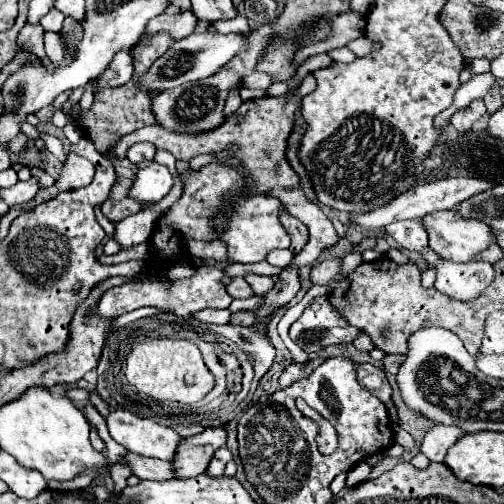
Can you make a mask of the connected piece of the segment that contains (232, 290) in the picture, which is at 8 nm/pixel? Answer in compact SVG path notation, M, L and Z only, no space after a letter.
M234 278L230 284L228 284L228 294L232 296L232 298L250 298L254 292L252 292L252 288L248 286L248 282L246 280L240 280L240 278Z

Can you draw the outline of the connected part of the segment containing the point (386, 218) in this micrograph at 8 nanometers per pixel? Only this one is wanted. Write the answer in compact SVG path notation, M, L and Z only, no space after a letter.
M446 178L446 180L438 180L438 182L426 182L416 186L414 190L394 198L390 204L374 210L374 212L366 212L366 214L358 214L356 216L356 224L360 226L370 226L370 228L384 228L390 222L396 220L408 220L408 218L422 218L424 214L432 214L436 210L452 210L456 208L460 202L468 200L470 196L484 192L492 188L492 182L486 180L476 180L476 178Z

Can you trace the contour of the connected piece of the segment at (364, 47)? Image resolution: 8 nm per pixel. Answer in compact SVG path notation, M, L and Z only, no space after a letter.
M362 36L358 38L358 40L352 40L352 42L348 42L346 46L348 46L356 56L364 56L364 54L368 54L368 52L372 52L372 50L374 50L374 46L372 46L372 44L368 44L366 36Z

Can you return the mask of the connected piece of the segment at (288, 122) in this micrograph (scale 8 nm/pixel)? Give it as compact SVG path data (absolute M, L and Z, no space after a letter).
M268 96L262 100L250 100L244 102L244 106L238 108L238 112L234 116L230 116L228 120L224 120L218 128L208 130L206 134L198 134L198 136L188 136L188 134L176 134L176 132L168 132L162 126L148 126L148 128L140 128L124 138L120 138L118 142L114 142L108 152L104 154L110 162L114 160L122 160L126 158L126 152L132 144L136 142L152 142L156 148L164 148L168 150L176 160L192 160L198 154L208 154L208 152L220 152L222 148L236 144L240 146L240 150L232 156L222 160L224 164L234 166L236 162L240 162L244 168L248 168L248 174L252 174L252 178L256 180L256 186L252 188L246 180L244 180L244 188L252 194L268 194L272 186L282 186L282 188L294 188L298 186L298 176L292 172L292 168L288 166L286 158L284 158L284 148L286 148L286 138L292 130L292 122L294 122L294 110L300 106L298 98L288 100L286 96Z

